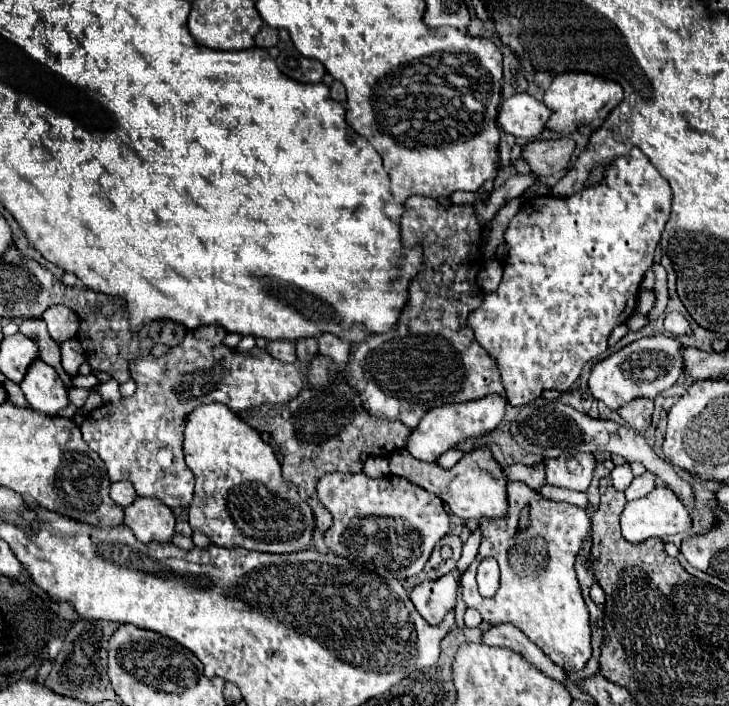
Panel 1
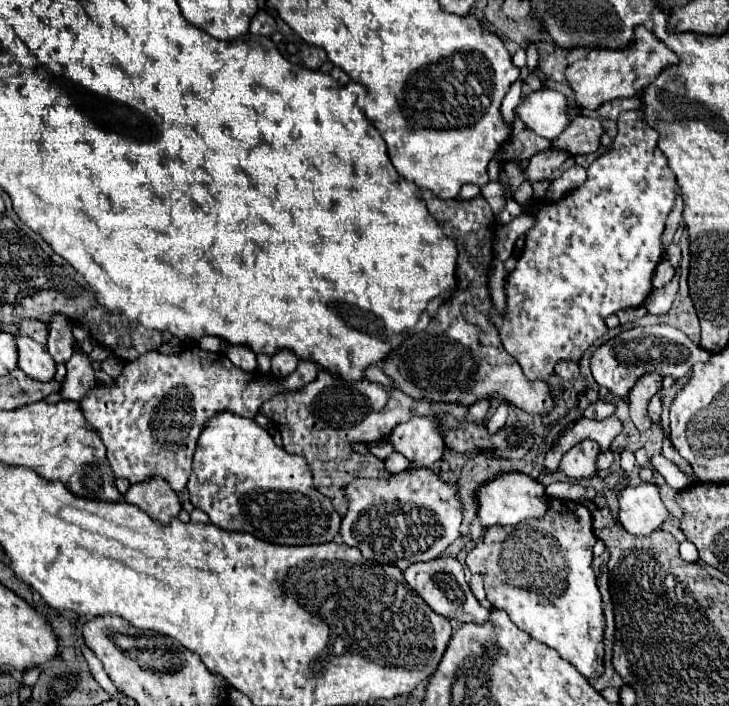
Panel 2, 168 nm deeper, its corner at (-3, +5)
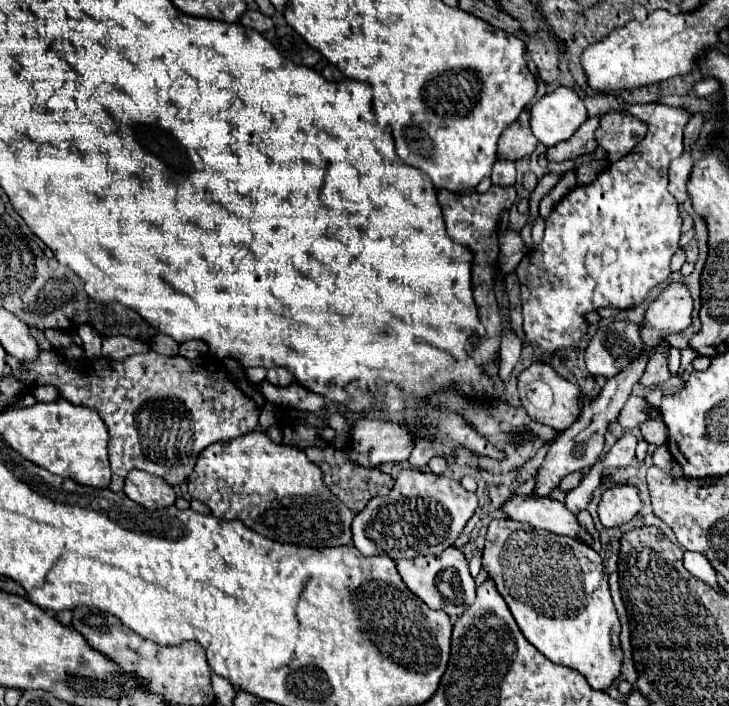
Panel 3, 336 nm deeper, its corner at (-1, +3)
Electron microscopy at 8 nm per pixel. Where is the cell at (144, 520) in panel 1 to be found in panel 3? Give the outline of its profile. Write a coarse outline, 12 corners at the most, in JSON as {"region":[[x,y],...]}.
{"region":[[143,470],[125,478],[125,494],[149,510],[175,504],[173,488]]}

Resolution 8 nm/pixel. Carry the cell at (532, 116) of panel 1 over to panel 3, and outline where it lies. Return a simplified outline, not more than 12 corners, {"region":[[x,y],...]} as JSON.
{"region":[[559,86],[531,106],[531,130],[555,146],[587,120],[583,100]]}

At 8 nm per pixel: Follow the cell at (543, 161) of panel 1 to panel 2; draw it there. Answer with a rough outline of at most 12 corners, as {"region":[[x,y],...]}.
{"region":[[577,116],[553,146],[573,156],[599,148],[605,128],[597,118]]}

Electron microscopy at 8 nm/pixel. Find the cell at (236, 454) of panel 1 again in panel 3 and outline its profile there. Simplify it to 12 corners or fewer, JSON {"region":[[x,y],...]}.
{"region":[[261,430],[205,448],[187,484],[215,518],[313,548],[353,512]]}

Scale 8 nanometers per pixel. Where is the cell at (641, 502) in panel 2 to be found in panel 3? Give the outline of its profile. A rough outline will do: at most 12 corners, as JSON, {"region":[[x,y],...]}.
{"region":[[623,484],[599,502],[605,528],[631,522],[643,508],[639,488]]}

